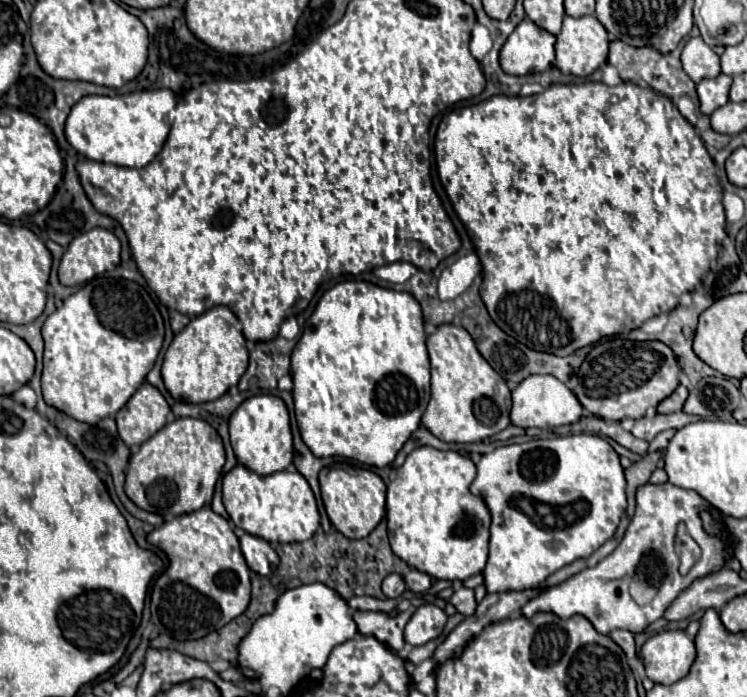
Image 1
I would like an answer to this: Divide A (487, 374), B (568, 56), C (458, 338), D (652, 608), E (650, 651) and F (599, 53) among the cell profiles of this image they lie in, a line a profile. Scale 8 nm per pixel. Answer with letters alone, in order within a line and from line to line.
A C
B F
D
E

